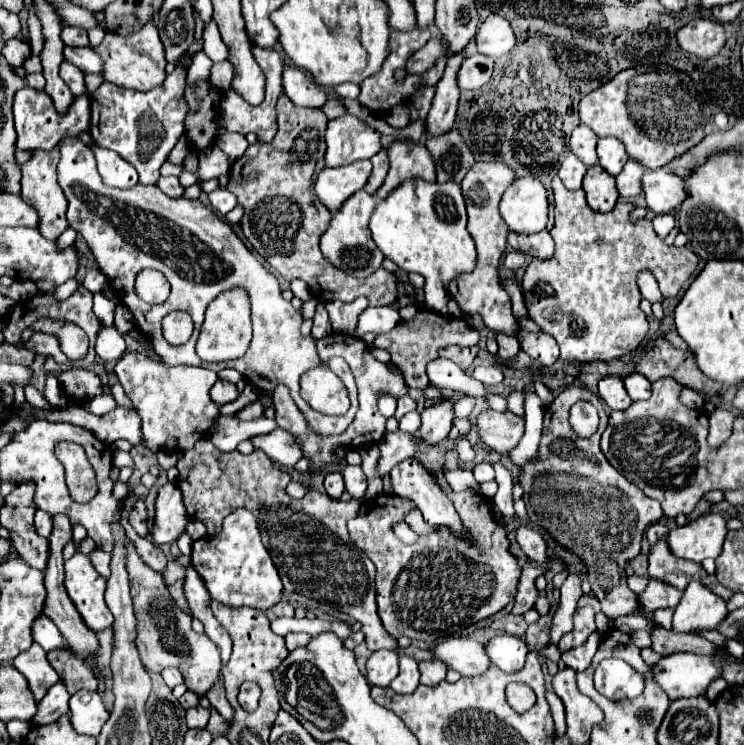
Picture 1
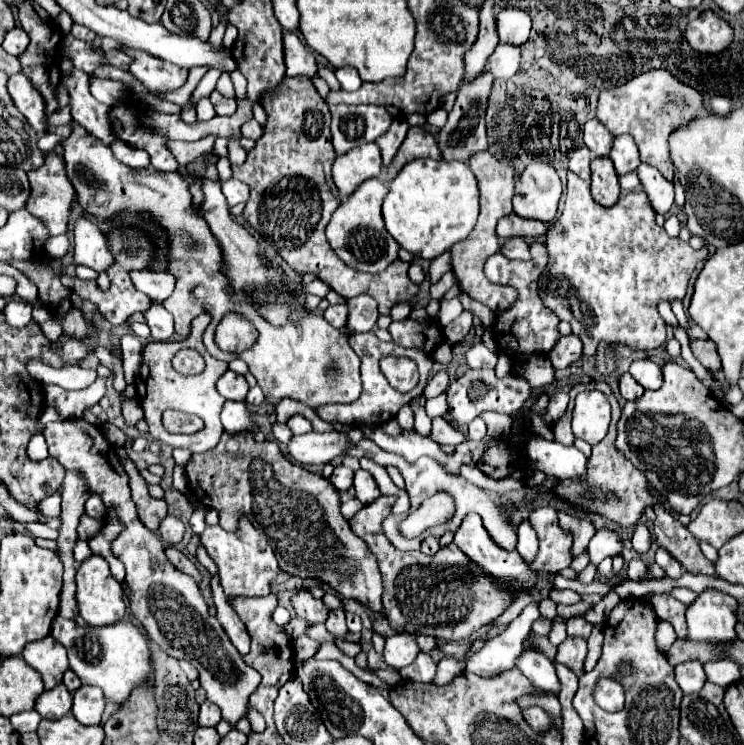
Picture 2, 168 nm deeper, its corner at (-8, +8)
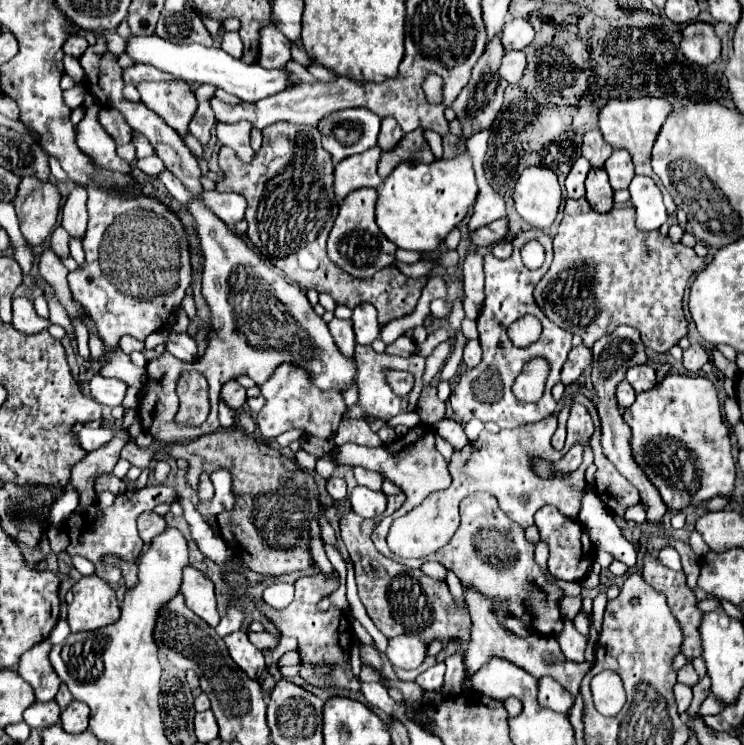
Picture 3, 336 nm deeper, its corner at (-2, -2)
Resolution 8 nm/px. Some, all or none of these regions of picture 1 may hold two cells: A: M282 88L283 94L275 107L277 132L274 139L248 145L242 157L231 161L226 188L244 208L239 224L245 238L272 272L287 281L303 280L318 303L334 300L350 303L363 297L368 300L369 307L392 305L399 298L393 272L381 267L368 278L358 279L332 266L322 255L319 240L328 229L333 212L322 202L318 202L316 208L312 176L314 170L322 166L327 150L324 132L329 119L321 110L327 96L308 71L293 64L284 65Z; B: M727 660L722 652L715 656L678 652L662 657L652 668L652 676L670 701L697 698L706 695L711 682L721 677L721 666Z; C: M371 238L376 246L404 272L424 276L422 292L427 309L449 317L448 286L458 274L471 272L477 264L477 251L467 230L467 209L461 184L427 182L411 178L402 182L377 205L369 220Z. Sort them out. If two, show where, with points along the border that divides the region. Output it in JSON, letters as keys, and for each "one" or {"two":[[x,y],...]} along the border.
{"A":{"two":[[283,93],[296,105],[320,109]]},"B":"one","C":"one"}

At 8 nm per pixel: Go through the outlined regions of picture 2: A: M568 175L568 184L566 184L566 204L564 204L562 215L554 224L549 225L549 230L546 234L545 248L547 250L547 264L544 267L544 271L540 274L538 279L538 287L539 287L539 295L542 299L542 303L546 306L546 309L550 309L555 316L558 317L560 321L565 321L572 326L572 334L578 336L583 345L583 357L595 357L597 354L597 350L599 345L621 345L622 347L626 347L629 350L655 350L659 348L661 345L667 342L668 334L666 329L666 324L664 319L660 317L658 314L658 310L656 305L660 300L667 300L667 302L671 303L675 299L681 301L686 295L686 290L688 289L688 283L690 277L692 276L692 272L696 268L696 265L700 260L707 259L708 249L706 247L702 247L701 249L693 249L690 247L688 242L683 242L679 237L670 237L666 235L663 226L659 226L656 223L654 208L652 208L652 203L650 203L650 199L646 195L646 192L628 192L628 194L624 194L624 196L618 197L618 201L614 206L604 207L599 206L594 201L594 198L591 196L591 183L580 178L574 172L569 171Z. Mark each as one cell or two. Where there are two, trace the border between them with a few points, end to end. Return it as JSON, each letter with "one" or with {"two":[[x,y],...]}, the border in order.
{"A":"one"}

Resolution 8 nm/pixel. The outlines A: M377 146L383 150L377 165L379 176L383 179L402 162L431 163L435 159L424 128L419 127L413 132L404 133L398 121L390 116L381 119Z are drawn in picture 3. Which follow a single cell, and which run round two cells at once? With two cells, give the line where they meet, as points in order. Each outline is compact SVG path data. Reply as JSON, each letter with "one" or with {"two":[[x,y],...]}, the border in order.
{"A":{"two":[[404,133],[394,145],[386,151],[382,151]]}}

